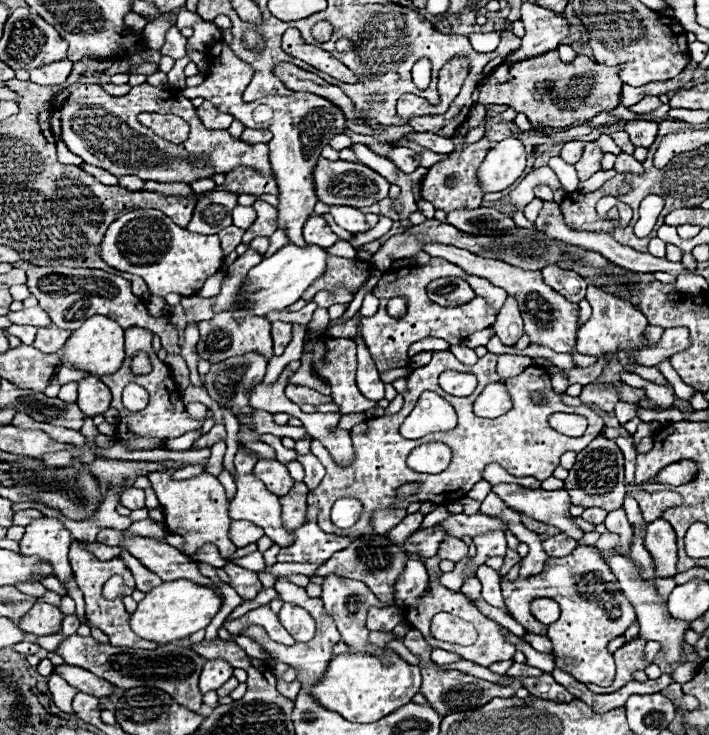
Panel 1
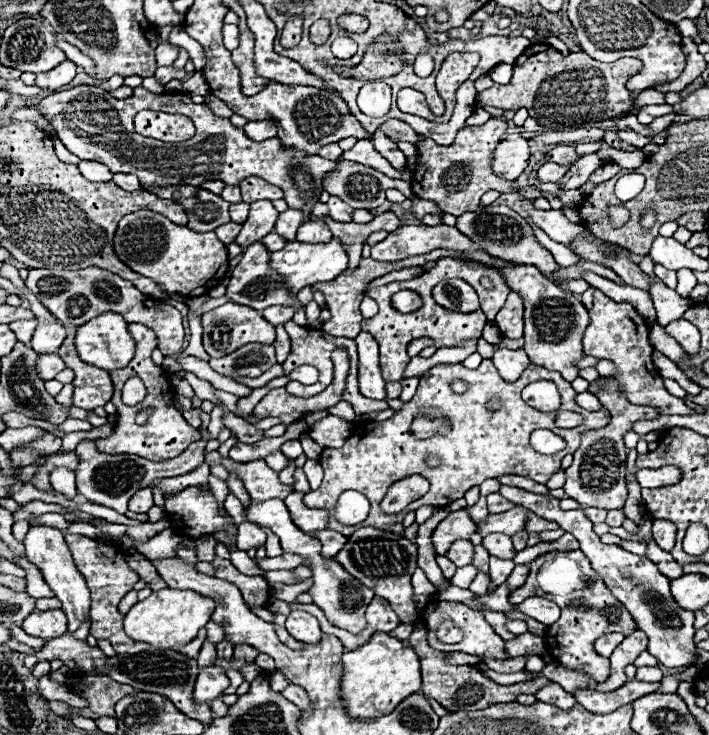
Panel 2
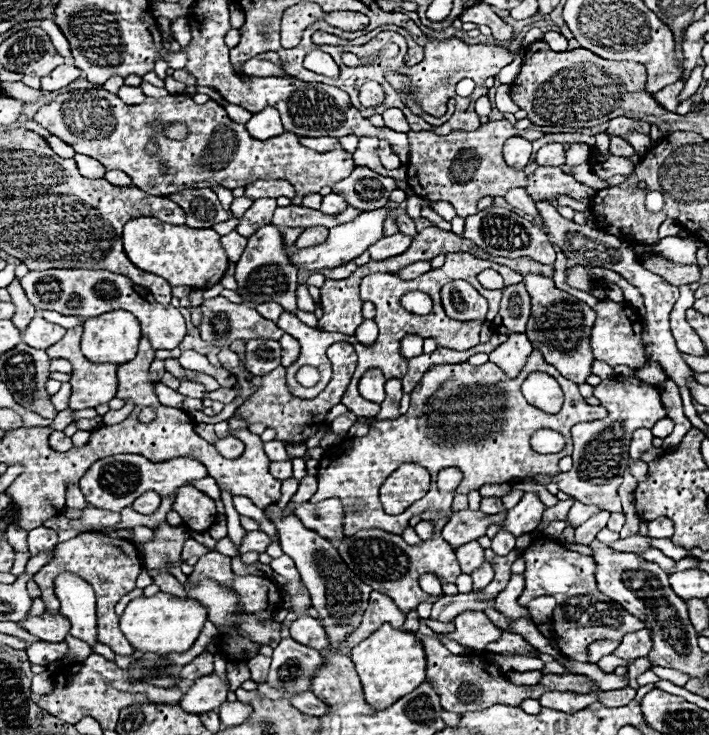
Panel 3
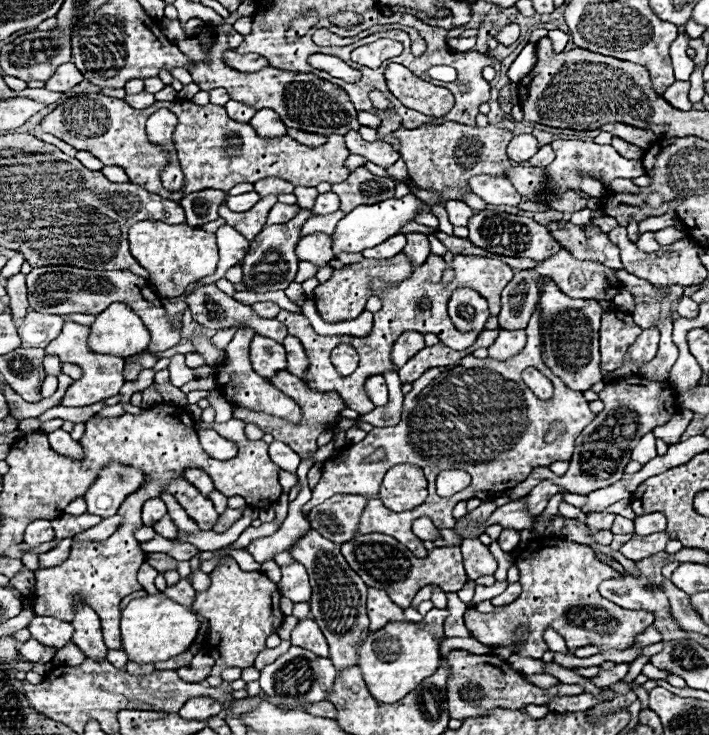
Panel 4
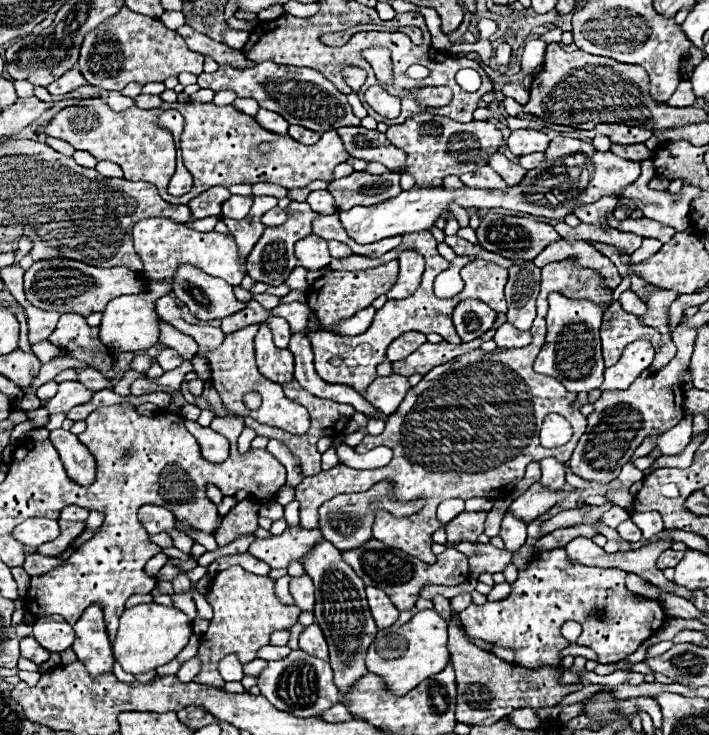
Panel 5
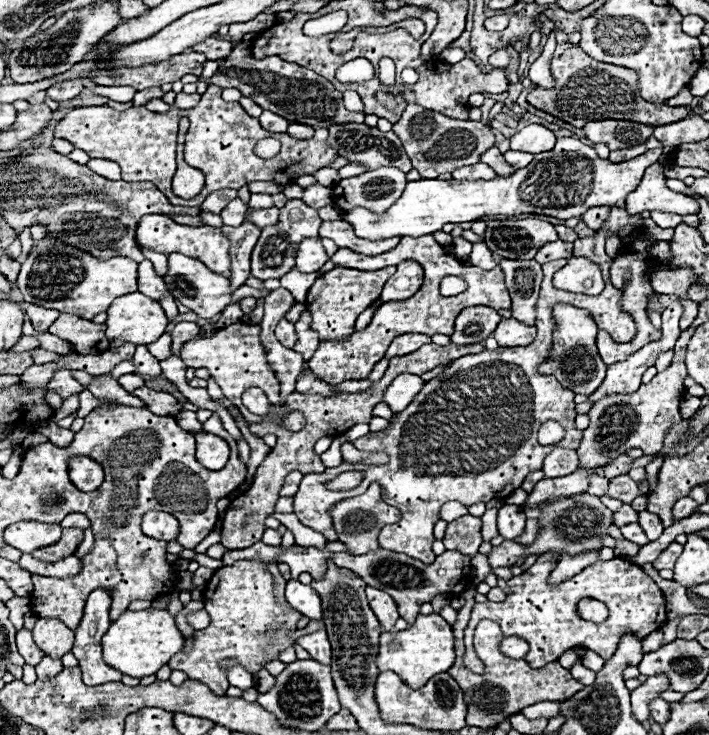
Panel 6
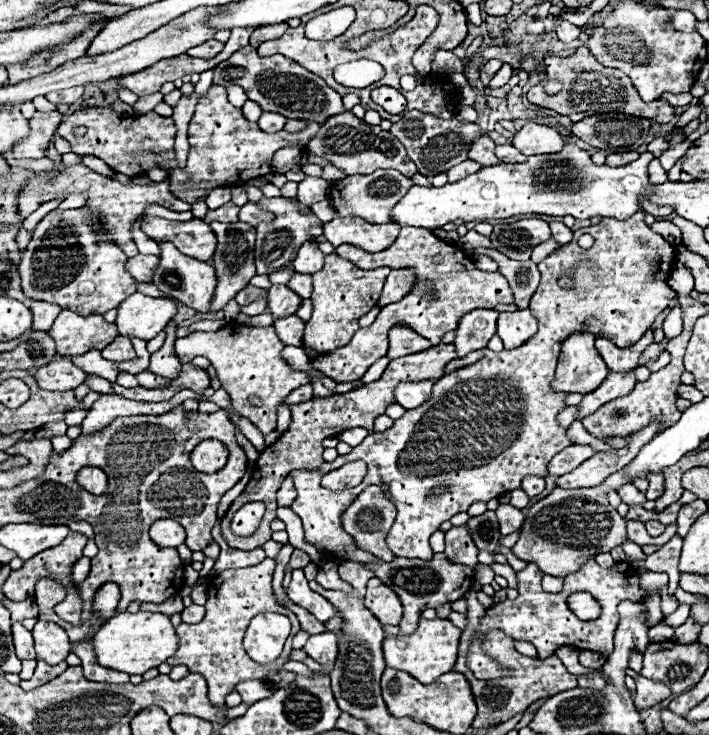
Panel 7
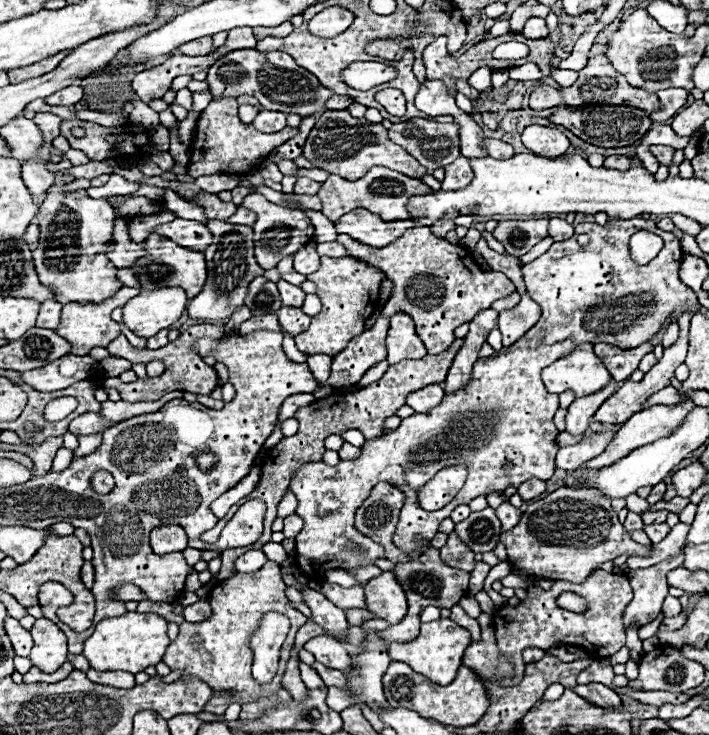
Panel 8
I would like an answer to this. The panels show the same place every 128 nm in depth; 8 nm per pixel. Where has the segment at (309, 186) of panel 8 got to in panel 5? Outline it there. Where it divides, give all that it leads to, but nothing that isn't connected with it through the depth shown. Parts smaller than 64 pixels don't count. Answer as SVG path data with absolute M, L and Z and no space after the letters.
M314 190L308 194L306 202L314 208L314 212L318 214L334 214L336 212L336 204L334 198L328 190Z

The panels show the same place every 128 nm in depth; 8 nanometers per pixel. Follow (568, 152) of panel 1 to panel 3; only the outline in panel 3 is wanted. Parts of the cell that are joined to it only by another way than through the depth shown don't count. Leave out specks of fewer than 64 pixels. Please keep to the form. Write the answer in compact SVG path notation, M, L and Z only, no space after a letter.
M552 142L552 144L546 144L542 146L538 152L536 152L536 158L534 162L536 164L554 164L554 166L560 166L564 164L564 146L558 144L558 142Z

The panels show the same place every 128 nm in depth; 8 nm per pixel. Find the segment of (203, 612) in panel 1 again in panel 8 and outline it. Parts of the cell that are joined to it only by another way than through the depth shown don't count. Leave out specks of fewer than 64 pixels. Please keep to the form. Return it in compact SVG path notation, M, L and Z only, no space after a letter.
M126 612L118 618L106 618L100 620L94 634L86 638L82 654L90 662L90 668L98 672L108 672L108 670L122 670L122 672L132 672L138 674L148 666L156 666L162 656L164 648L170 644L166 636L166 620L160 618L158 614L140 614L140 612Z

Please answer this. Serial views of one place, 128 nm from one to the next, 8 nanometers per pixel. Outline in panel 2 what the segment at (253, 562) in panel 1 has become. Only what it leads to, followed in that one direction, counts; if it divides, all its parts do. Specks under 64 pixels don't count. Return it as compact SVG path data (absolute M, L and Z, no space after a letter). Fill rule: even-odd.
M322 530L322 532L316 532L314 536L322 540L322 556L336 556L338 550L342 550L342 546L346 544L346 536L334 530ZM284 552L282 556L276 556L274 558L265 557L264 560L256 560L256 562L258 562L258 566L262 570L294 570L296 566L302 564L302 558Z

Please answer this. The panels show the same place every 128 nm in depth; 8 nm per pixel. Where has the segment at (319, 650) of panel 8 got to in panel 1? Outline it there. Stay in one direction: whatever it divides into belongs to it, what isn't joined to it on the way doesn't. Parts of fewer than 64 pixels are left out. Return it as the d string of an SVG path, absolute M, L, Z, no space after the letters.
M284 604L278 618L296 642L310 642L316 634L316 622L312 620L312 616L304 608Z

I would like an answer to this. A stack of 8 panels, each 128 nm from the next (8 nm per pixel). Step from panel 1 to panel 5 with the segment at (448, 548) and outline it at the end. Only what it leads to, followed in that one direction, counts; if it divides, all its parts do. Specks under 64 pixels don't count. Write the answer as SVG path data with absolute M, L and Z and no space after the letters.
M476 542L476 546L478 546L478 554L468 558L472 578L478 578L484 572L490 572L490 574L502 572L508 564L512 564L512 552L500 550L492 544L478 544Z

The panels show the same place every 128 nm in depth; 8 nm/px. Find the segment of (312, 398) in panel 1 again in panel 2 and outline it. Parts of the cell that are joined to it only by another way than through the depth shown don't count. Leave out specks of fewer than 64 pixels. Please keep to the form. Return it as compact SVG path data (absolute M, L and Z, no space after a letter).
M336 348L332 352L332 362L334 362L334 382L320 392L318 396L312 398L296 398L286 392L286 388L276 388L270 390L254 408L254 418L262 420L266 416L280 418L280 424L290 426L304 418L308 412L320 412L326 410L342 400L342 392L346 388L346 376L350 370L350 360L348 352L344 348Z

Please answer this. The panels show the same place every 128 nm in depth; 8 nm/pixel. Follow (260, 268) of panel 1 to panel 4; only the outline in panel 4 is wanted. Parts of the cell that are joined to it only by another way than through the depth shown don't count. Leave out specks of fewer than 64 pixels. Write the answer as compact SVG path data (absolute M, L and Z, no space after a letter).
M408 194L404 198L388 198L384 202L378 202L378 204L372 204L372 206L356 206L352 212L348 212L336 226L336 232L332 236L334 244L332 244L332 250L334 254L338 254L340 250L346 250L346 252L362 252L364 248L372 248L372 246L378 246L382 244L384 240L388 240L390 236L398 234L400 228L406 224L406 222L412 222L416 220L416 216L424 210L424 202L420 198L416 198L414 194Z

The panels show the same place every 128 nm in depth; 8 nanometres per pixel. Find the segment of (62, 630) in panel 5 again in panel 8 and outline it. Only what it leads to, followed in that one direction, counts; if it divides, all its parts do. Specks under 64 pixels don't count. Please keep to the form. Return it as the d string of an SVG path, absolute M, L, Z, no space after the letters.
M46 618L36 620L36 624L32 626L30 632L34 638L34 646L28 656L32 660L32 664L38 670L48 672L48 674L58 670L66 662L66 654L68 654L64 632Z

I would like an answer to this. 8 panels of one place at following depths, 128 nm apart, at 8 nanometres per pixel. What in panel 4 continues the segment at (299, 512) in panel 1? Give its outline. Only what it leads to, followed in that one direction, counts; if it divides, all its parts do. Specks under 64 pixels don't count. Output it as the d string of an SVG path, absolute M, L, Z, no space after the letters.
M334 494L330 500L310 510L310 524L334 544L344 544L358 534L360 514L366 498L360 494Z

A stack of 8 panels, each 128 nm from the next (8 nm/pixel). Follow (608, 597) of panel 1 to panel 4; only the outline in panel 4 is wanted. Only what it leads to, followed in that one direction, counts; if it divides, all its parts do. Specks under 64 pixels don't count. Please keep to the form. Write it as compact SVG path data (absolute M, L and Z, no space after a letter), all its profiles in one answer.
M538 538L532 540L530 546L518 556L516 566L520 570L522 594L512 604L496 606L494 612L488 614L478 612L476 608L468 608L464 614L466 628L472 632L476 640L480 640L486 646L516 646L516 630L524 626L529 636L523 648L516 649L514 654L526 658L541 659L548 651L545 643L542 643L546 628L554 628L566 640L570 652L588 644L598 646L602 652L610 648L626 650L634 644L634 638L654 622L652 612L626 610L598 594L600 582L620 578L620 572L596 560L594 552L588 546L568 542L562 538Z

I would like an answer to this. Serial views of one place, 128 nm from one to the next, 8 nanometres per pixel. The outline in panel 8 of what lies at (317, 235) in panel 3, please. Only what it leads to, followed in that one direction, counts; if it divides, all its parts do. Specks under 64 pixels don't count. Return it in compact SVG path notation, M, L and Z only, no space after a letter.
M312 242L306 244L304 248L300 248L294 254L294 270L300 272L300 274L304 274L304 276L316 272L318 264L320 264L320 256L316 254L316 246Z

